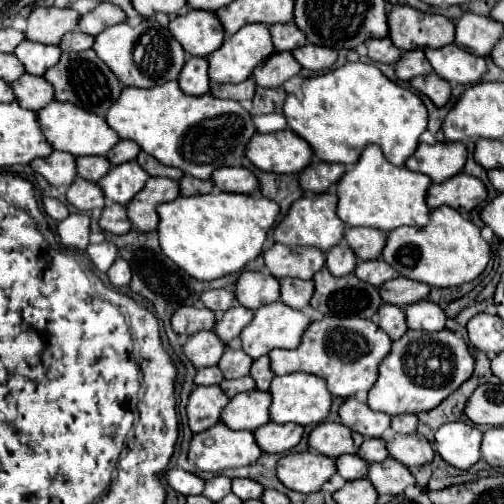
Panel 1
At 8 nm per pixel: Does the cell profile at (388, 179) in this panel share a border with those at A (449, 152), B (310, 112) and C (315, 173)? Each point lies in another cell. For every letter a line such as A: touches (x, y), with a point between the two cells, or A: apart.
A: touches (419, 172)
B: touches (382, 153)
C: touches (340, 179)

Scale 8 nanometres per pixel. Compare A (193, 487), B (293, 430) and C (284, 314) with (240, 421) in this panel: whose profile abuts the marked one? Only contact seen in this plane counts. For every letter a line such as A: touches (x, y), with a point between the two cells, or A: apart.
A: apart
B: touches (262, 426)
C: apart

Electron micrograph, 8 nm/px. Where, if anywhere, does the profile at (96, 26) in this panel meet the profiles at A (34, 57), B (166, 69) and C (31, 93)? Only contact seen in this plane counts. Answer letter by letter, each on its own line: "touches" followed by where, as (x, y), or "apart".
A: apart
B: touches (110, 25)
C: apart

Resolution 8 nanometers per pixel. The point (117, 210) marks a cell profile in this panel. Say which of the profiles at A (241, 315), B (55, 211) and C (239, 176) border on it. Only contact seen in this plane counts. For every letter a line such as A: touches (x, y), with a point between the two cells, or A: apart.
A: apart
B: apart
C: apart

